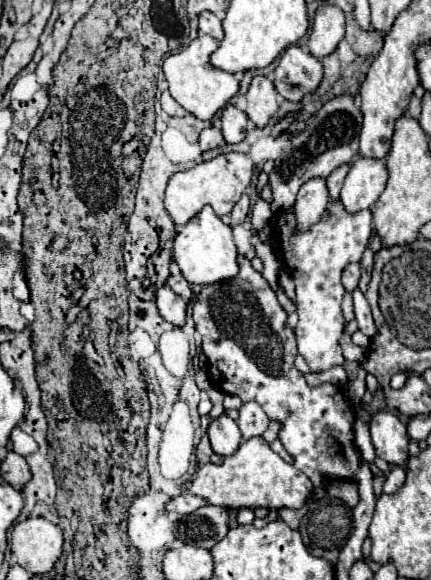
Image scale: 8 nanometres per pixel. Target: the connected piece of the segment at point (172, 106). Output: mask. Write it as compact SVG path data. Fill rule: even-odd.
M163 91L163 93L161 93L159 103L161 103L161 109L163 109L167 115L171 115L171 117L185 117L185 115L187 115L187 111L169 95L169 91Z

